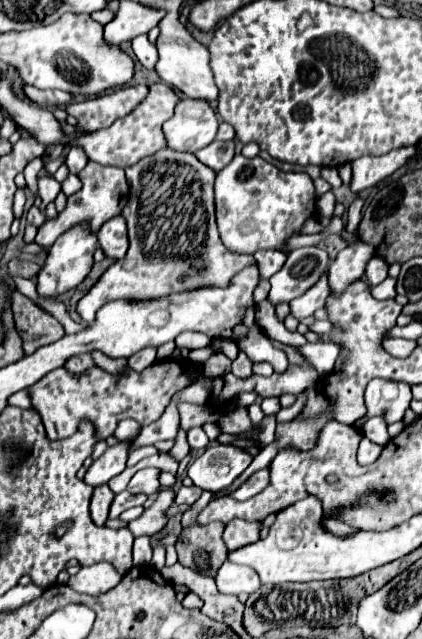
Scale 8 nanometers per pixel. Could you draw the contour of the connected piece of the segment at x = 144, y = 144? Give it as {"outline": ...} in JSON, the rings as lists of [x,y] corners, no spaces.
{"outline":[[[151,84],[147,96],[143,98],[143,104],[129,112],[125,118],[115,120],[105,130],[93,132],[89,136],[81,136],[73,140],[71,144],[81,144],[89,156],[89,160],[101,164],[101,166],[117,166],[117,168],[129,168],[131,164],[137,164],[145,156],[155,154],[157,150],[167,148],[167,138],[163,136],[163,122],[171,118],[171,112],[175,112],[175,104],[179,104],[179,96],[175,90],[171,90],[167,84]]]}

